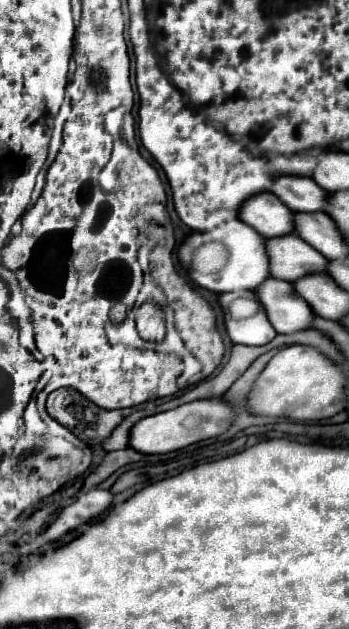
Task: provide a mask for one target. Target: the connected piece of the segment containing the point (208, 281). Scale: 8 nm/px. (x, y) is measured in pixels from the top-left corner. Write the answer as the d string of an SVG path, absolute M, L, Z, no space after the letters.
M232 220L232 222L224 222L212 230L206 232L194 232L190 234L178 248L178 258L180 258L180 250L182 248L198 248L204 242L210 240L218 240L226 244L226 266L222 272L218 274L190 274L192 282L200 288L206 288L210 292L222 294L222 292L234 292L234 290L254 290L256 286L260 286L266 278L268 278L268 254L266 254L266 246L264 246L264 238L250 228L248 224L240 222L240 220Z

